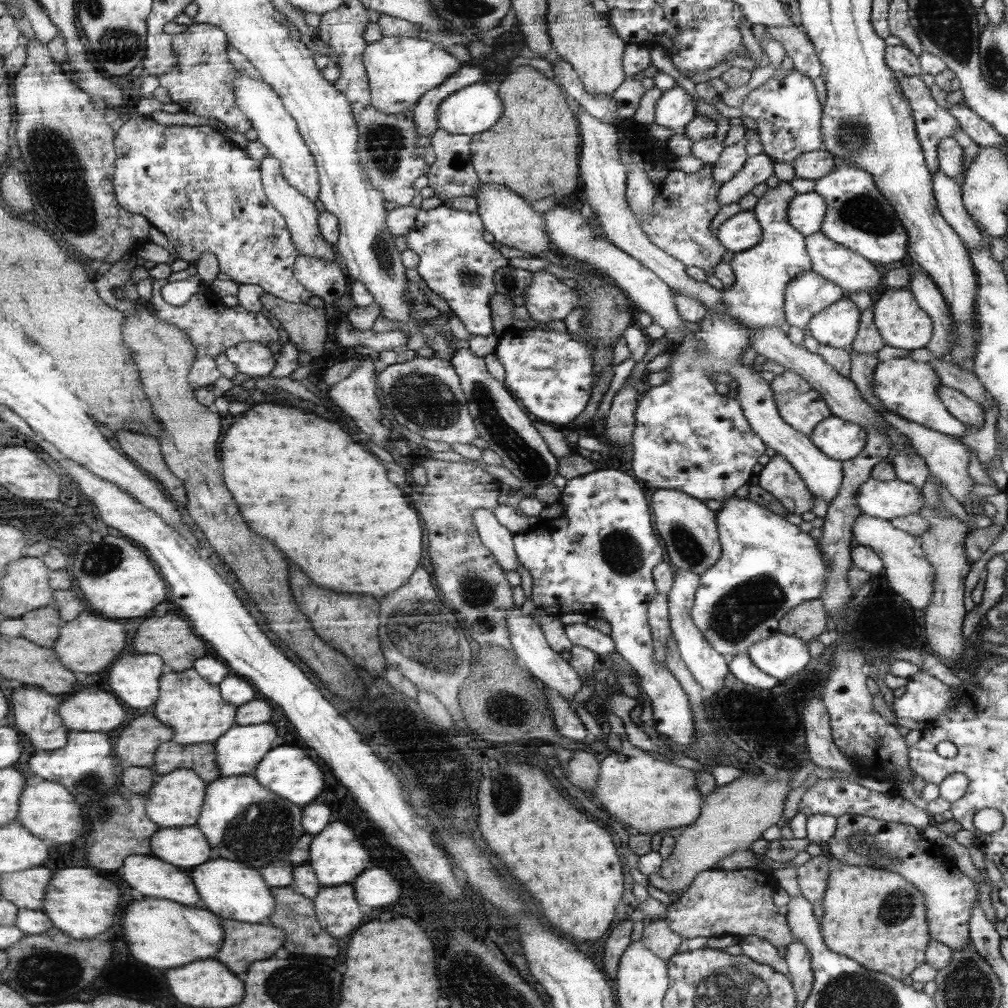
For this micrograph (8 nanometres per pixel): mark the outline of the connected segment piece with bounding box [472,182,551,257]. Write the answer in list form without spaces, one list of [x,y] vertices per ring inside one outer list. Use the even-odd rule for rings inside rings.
[[[484,184],[480,186],[474,197],[478,201],[477,213],[484,221],[485,230],[504,246],[518,248],[528,252],[531,257],[538,257],[542,252],[550,252],[551,238],[547,233],[547,224],[542,214],[534,211],[526,199],[512,192],[503,184]]]

